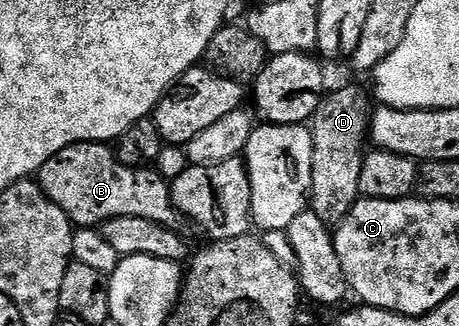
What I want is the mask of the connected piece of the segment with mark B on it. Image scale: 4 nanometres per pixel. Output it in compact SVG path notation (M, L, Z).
M85 142L58 150L58 154L44 164L43 187L50 190L80 226L100 226L103 220L115 221L122 216L159 217L160 208L170 204L169 181L155 167L123 164L108 148L111 147L104 142Z

